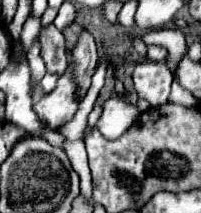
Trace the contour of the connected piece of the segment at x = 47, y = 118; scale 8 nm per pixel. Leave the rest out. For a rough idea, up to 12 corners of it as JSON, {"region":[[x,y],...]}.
{"region":[[72,54],[56,88],[34,104],[52,130],[70,122],[80,106],[72,82]]}

